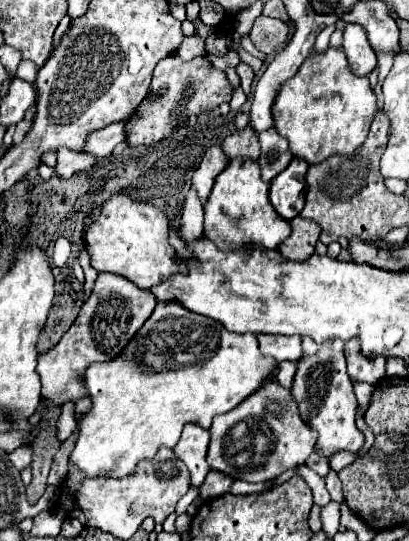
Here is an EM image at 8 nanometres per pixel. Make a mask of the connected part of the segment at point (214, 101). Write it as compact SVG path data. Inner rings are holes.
M168 54L154 68L154 78L148 96L136 108L134 116L126 122L126 142L130 146L150 146L170 136L180 128L190 116L198 116L206 110L218 108L222 102L230 102L232 86L224 72L216 70L206 56L196 56L184 62L178 54Z

